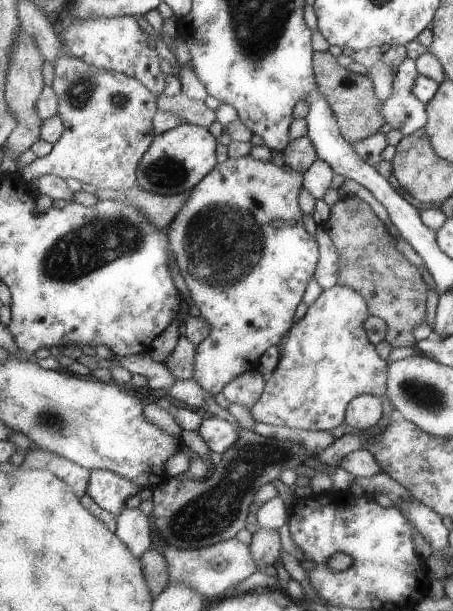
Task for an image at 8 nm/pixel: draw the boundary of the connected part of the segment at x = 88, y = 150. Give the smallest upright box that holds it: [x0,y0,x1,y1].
[17,55,159,191]

